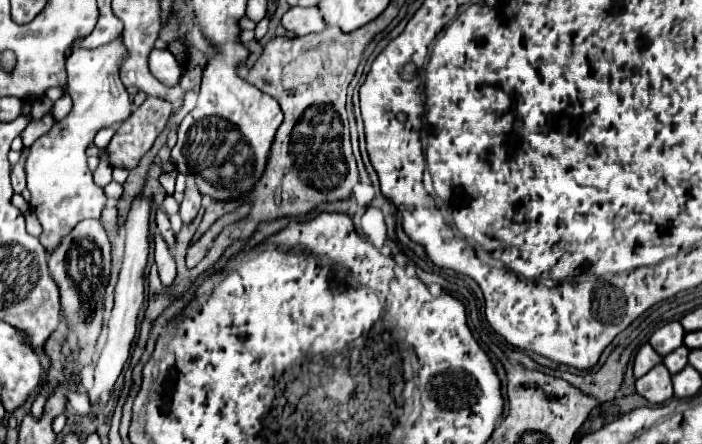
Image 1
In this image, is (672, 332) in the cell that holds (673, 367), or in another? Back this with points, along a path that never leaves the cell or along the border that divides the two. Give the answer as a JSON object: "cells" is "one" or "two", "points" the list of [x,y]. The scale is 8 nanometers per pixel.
{"cells":"two","points":[[663,359],[664,356],[671,354],[672,352],[674,352],[674,350],[676,350],[676,348],[680,348],[680,346],[683,345]]}

